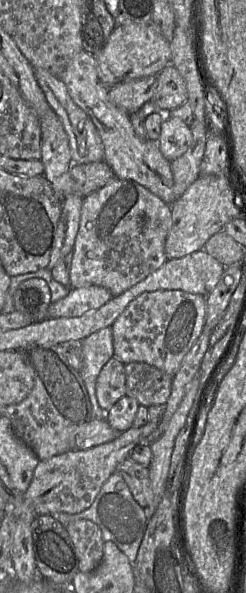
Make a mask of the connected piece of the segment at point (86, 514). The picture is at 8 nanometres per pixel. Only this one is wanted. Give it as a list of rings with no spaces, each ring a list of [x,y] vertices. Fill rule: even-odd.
[[[116,471],[111,474],[101,487],[92,505],[76,514],[53,513],[51,514],[64,527],[77,519],[87,519],[94,522],[101,530],[104,542],[112,541],[127,556],[133,564],[145,534],[147,518],[145,510],[135,501],[127,484]]]

